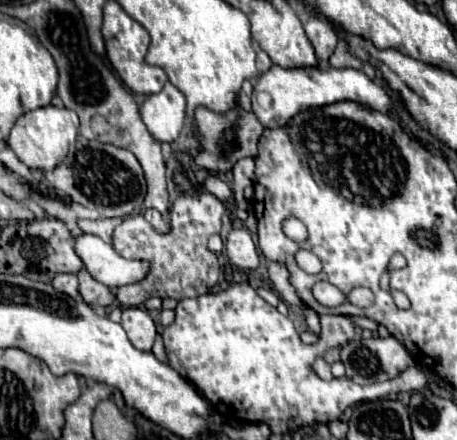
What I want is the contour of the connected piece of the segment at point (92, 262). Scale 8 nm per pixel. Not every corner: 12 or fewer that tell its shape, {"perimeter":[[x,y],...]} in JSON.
{"perimeter":[[98,236],[76,238],[86,270],[108,288],[144,280],[146,260],[126,260]]}

